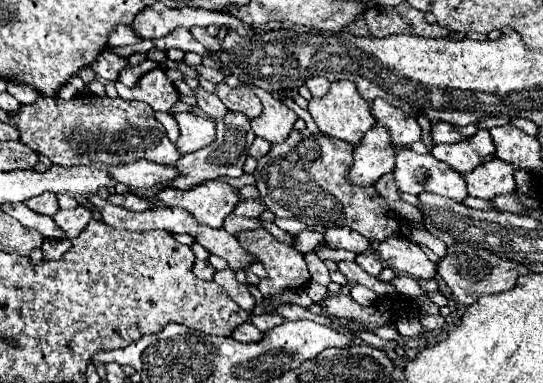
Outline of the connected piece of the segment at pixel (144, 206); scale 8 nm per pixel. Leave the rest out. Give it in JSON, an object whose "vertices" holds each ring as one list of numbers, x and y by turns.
{"vertices":[[131,192,125,194,125,196,113,194,113,196,109,198,109,202,117,204,117,206,121,206,121,208,125,208,125,210,133,210,133,212,143,212,143,210,149,210,149,208,155,206,149,198,143,198,143,196,131,194]]}

